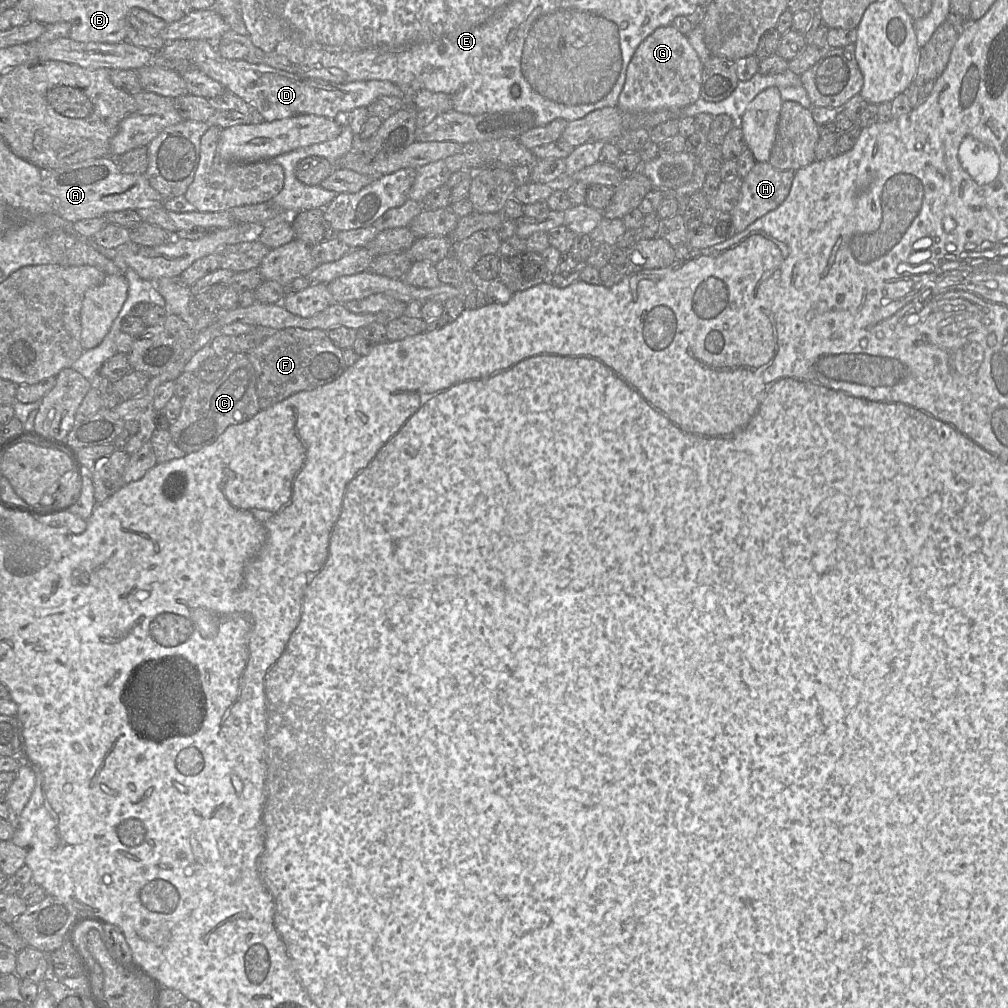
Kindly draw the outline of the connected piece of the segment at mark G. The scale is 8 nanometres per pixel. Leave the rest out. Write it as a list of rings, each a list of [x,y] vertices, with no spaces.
[[[672,24],[656,28],[638,46],[626,71],[617,106],[628,112],[683,108],[701,96],[703,63],[687,36]]]

